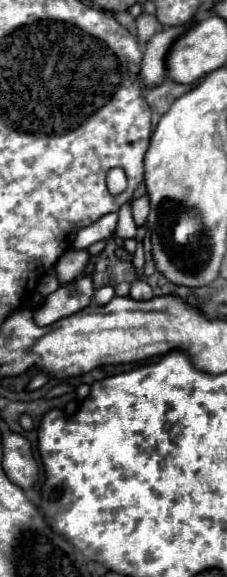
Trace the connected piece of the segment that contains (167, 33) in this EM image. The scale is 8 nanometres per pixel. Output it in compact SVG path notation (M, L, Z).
M177 26L175 30L165 28L163 32L157 32L145 46L143 62L141 62L141 80L143 82L163 82L165 78L165 54L171 48L171 42L183 34L183 30L189 26Z

